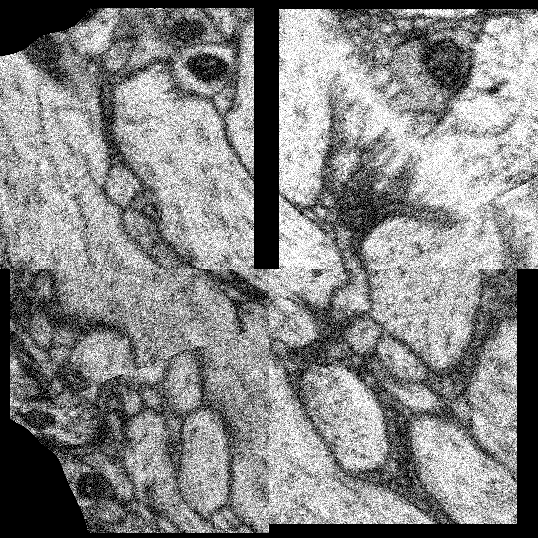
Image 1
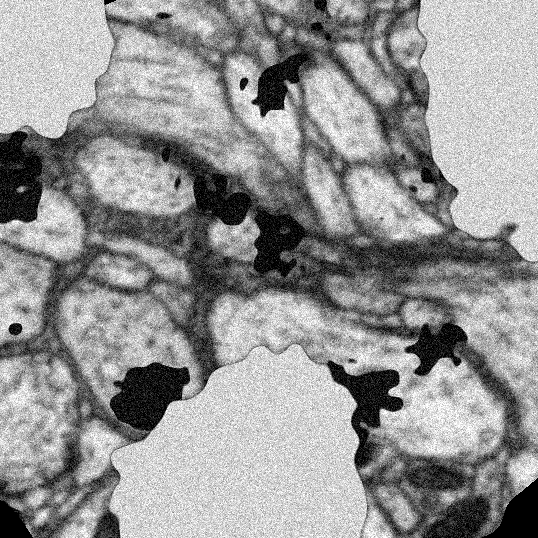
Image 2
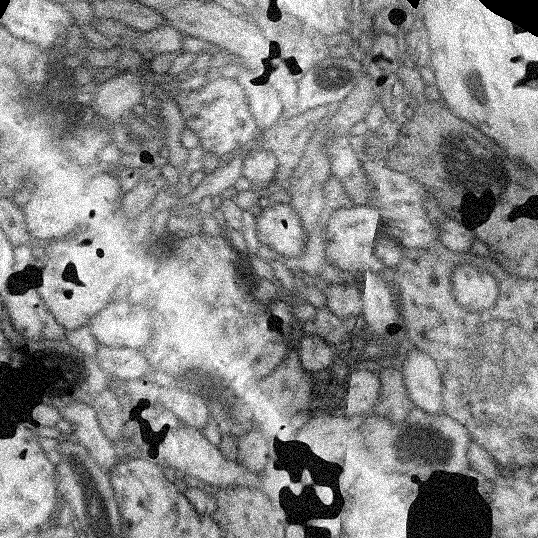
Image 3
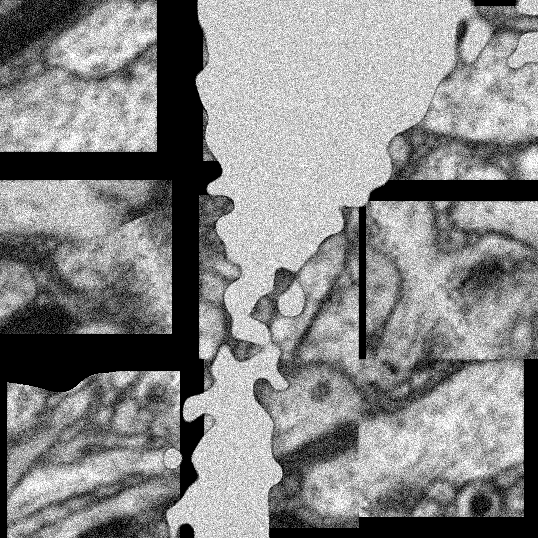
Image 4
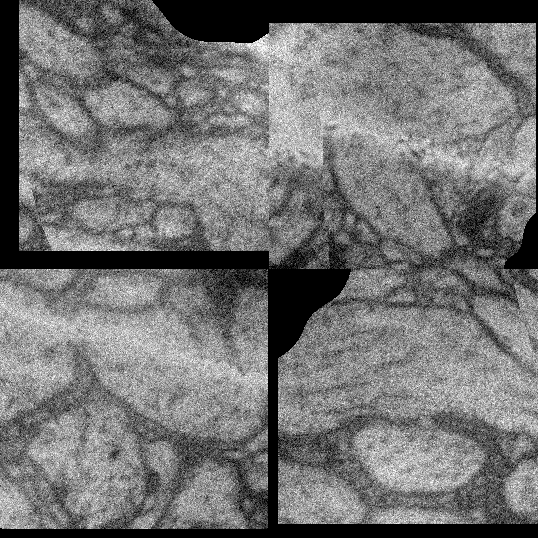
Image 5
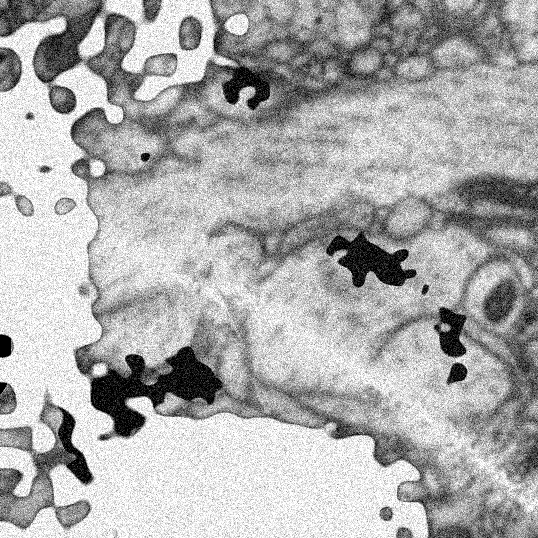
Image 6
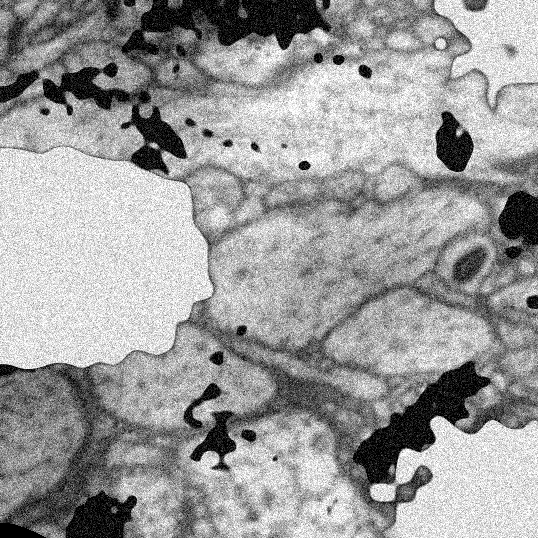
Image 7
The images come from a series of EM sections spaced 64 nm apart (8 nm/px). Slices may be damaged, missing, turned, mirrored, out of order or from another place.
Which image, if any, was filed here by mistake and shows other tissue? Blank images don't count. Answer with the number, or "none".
3

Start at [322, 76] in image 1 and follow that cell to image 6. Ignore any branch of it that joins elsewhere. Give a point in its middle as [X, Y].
[430, 368]

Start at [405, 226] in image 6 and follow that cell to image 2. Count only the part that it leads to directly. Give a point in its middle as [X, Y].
[422, 315]

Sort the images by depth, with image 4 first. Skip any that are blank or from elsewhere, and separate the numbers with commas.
4, 2, 5, 1, 7, 6

